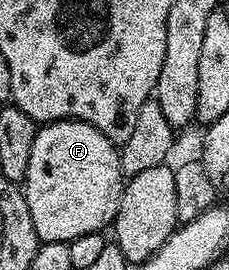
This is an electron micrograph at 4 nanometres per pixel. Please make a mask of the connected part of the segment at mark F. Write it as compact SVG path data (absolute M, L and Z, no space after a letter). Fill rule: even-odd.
M55 120L52 124L42 125L36 131L35 137L33 138L33 154L29 154L29 170L27 171L25 181L27 205L29 206L29 214L33 218L33 230L37 234L37 238L45 244L66 244L72 240L81 238L81 234L103 232L106 229L106 224L108 227L115 223L115 215L121 202L124 183L125 177L119 165L119 148L108 136L101 134L101 130L97 130L91 124L86 124L83 120Z

